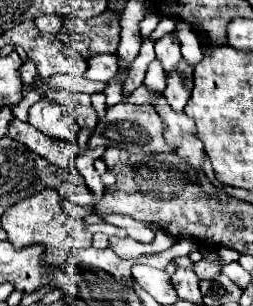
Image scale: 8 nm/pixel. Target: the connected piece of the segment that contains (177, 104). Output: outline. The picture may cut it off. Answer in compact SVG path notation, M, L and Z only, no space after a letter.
M181 60L177 72L171 72L167 76L167 88L165 88L163 96L175 112L183 112L183 108L191 96L191 88L193 88L191 74L193 74L193 68L185 60Z

